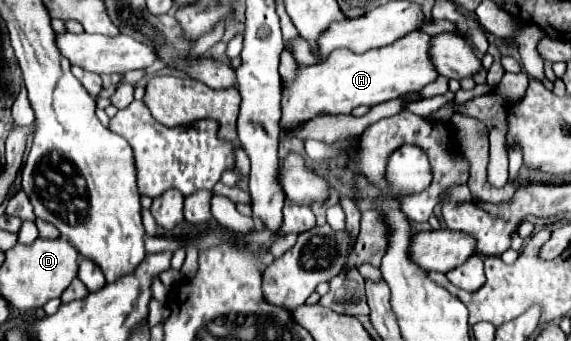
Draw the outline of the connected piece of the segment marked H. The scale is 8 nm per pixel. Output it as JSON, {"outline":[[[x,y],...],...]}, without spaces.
{"outline":[[[410,33],[394,45],[370,49],[364,53],[352,53],[346,49],[334,49],[332,55],[318,65],[300,67],[292,83],[284,83],[282,93],[282,129],[290,131],[302,121],[316,117],[320,111],[328,115],[350,113],[358,105],[374,107],[378,103],[402,97],[406,93],[420,91],[424,85],[438,77],[436,67],[430,61],[430,39],[428,33]]]}

